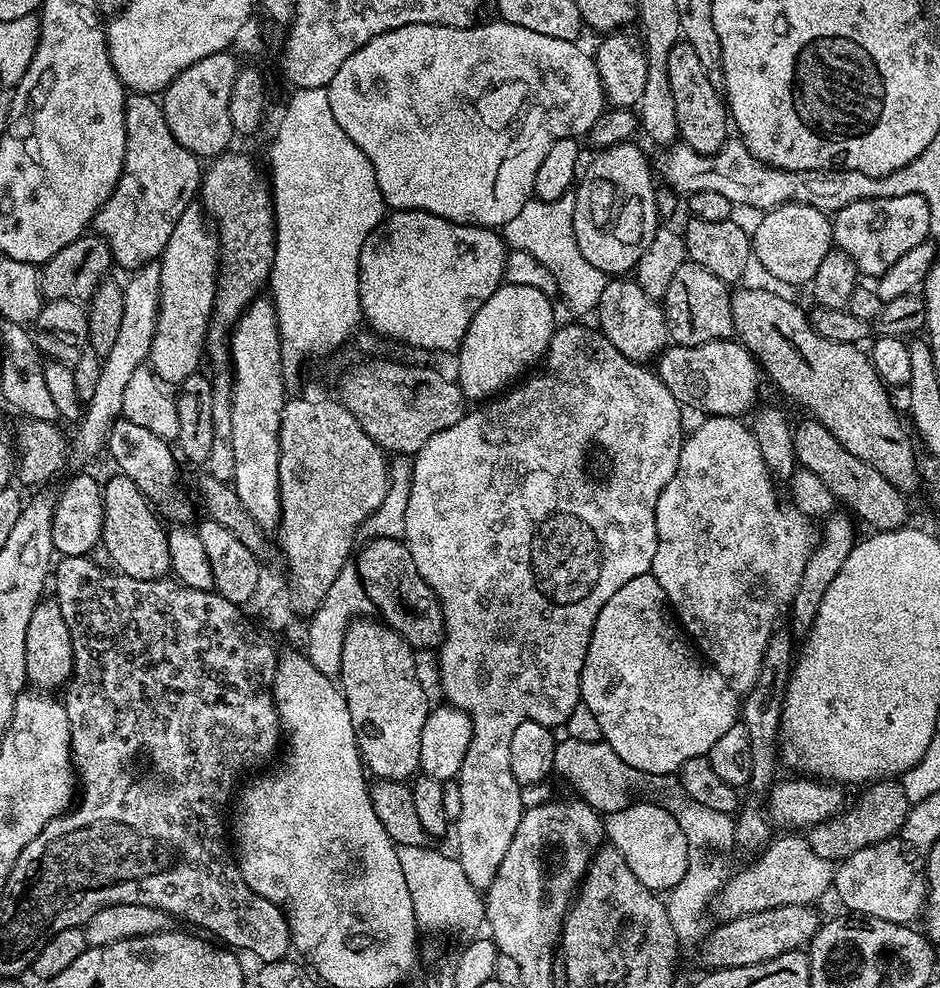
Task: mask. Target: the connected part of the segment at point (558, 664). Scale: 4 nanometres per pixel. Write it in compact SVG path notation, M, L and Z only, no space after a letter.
M584 322L572 323L576 324L561 323L557 327L542 367L532 374L537 376L529 375L511 390L473 407L476 408L473 412L472 409L465 411L464 417L454 422L454 426L434 434L434 438L430 438L430 442L426 442L426 446L422 446L422 450L415 453L412 460L412 485L410 498L406 502L406 526L402 539L408 545L410 558L414 558L414 566L418 566L418 574L422 574L422 578L440 599L440 609L444 615L444 640L438 649L440 688L448 699L445 701L451 707L467 712L472 724L472 737L466 756L462 758L458 777L462 814L458 814L454 822L454 852L462 870L466 872L466 878L477 890L487 890L496 877L498 866L502 866L502 858L506 858L506 850L510 850L514 830L518 830L518 822L526 811L526 803L520 797L522 785L510 770L510 738L524 720L533 720L551 729L563 726L570 714L574 714L574 706L582 703L580 679L594 622L598 622L598 614L602 614L602 606L610 602L614 590L626 586L630 578L651 573L656 549L658 498L666 482L674 478L674 470L678 466L680 451L686 439L686 427L680 421L682 405L674 398L674 394L670 394L670 390L666 390L659 375L655 371L647 372L643 363L627 360L605 338L603 332L595 327L587 328Z

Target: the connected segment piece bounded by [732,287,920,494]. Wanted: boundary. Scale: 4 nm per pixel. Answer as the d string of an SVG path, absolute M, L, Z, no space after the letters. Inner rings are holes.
M739 288L732 292L734 336L748 349L763 375L767 379L769 376L790 399L797 400L811 419L826 426L826 430L830 430L830 434L834 434L834 438L838 438L838 442L842 442L842 446L850 450L854 458L874 466L874 470L878 470L878 474L882 474L882 478L886 478L886 482L894 485L899 492L911 494L920 484L916 452L912 449L913 437L910 432L908 437L903 422L896 417L896 408L888 397L889 389L874 370L871 359L865 353L863 356L857 345L839 344L816 333L811 326L809 313L800 309L794 301L776 292L767 292L764 288Z

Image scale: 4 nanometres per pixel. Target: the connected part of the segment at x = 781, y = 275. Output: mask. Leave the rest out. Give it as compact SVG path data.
M783 204L777 208L767 209L757 226L756 232L751 233L752 254L755 263L760 263L770 275L784 284L811 285L814 274L818 274L818 266L822 266L822 258L826 258L828 252L833 251L832 221L829 213L818 210L814 206L805 204Z

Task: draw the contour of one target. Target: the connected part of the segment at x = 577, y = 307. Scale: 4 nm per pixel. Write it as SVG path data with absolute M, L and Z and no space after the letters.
M575 191L562 194L554 202L542 202L531 199L518 210L518 215L510 218L502 229L505 245L509 249L525 251L536 258L553 275L558 296L564 299L564 304L573 312L573 317L584 318L587 312L595 313L600 307L602 290L606 290L609 273L598 270L582 258L582 250L578 250L578 242L574 238L574 206Z

